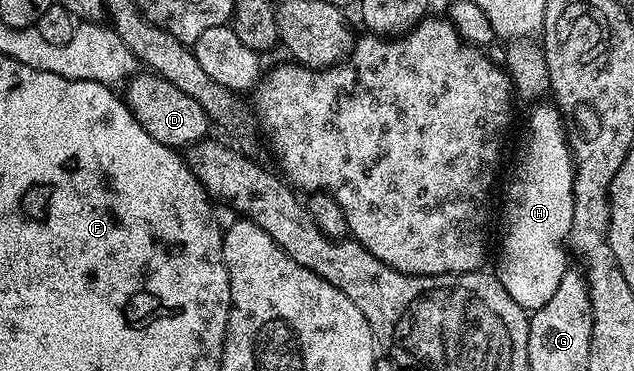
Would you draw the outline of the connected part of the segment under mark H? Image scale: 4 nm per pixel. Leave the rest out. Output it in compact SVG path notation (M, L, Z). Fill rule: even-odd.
M537 104L530 109L534 110L529 114L529 135L525 138L525 151L522 152L521 159L518 160L517 167L513 170L513 179L510 180L509 187L505 190L505 231L501 234L501 251L497 254L497 267L495 267L497 279L501 281L503 288L507 288L507 296L511 296L511 300L515 300L515 304L519 304L527 312L543 308L543 304L547 304L547 300L551 300L555 288L559 288L559 280L563 280L567 269L565 254L567 258L567 243L571 232L571 216L573 215L575 170L573 168L573 152L569 149L569 135L565 132L565 119L561 117L561 112L556 105L541 105L545 104Z

